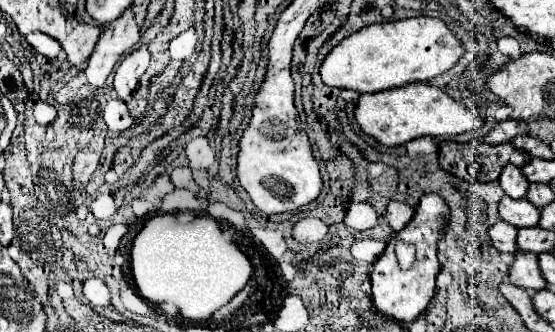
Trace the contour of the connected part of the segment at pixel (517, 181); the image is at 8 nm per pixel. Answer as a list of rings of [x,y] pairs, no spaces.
[[[506,166],[506,168],[502,170],[498,182],[500,182],[502,190],[504,190],[508,196],[516,198],[516,200],[522,198],[522,196],[526,194],[526,190],[528,190],[528,180],[524,178],[522,170],[516,168],[516,166]]]

